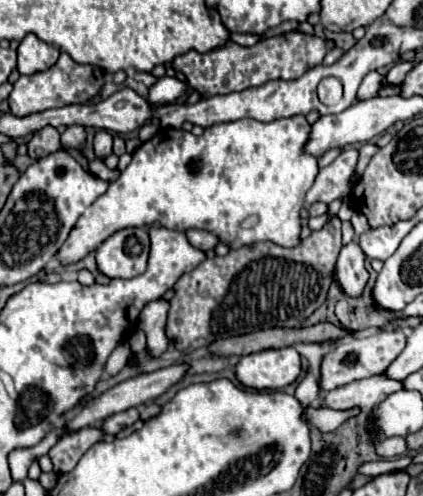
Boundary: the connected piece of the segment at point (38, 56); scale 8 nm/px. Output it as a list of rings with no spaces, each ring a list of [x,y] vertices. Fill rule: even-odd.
[[[29,33],[19,49],[17,49],[17,55],[19,55],[19,61],[17,61],[17,69],[21,75],[33,75],[33,73],[39,73],[39,71],[45,71],[49,67],[53,67],[53,63],[57,63],[59,59],[59,49],[37,39],[33,33]]]

